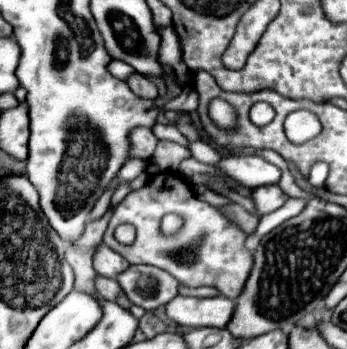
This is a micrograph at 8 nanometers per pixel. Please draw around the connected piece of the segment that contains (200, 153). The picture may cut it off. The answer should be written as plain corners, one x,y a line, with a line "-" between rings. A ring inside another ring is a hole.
204,140
190,142
190,152
198,162
204,162
204,164
210,164
210,166
216,166
218,160
222,160
222,154

